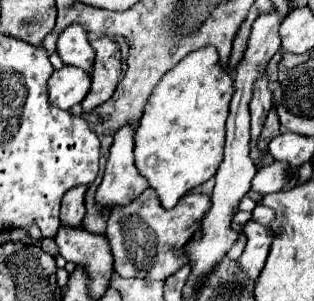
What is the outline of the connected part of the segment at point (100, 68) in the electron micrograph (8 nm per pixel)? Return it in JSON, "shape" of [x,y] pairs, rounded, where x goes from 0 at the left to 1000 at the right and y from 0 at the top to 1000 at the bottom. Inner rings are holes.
{"shape":[[[309,126],[290,133],[309,186],[303,186],[303,213],[296,213],[296,246],[290,246],[290,299],[271,319],[271,332],[258,339],[264,372],[290,372],[296,359],[309,359],[315,346],[341,339],[385,259],[385,173],[366,133],[354,126]]]}

